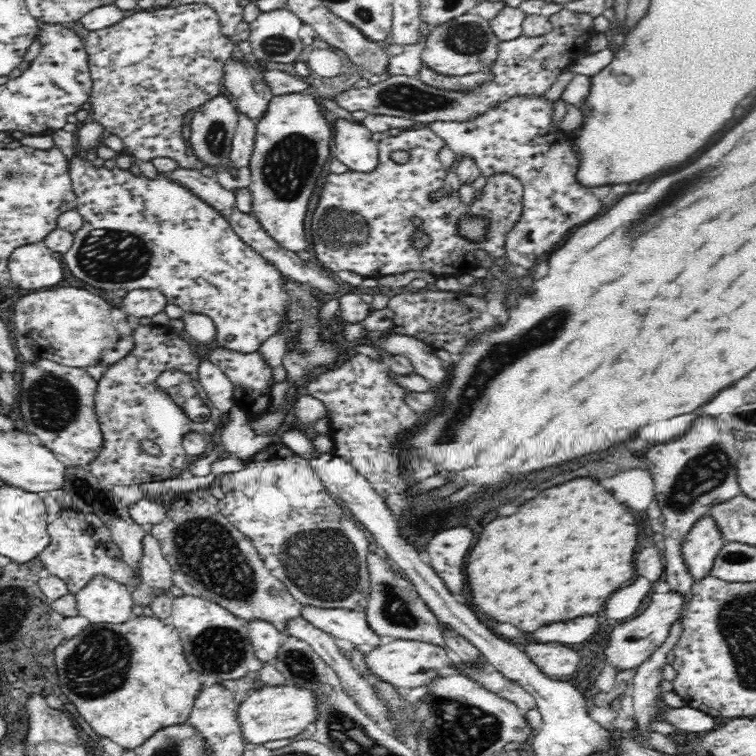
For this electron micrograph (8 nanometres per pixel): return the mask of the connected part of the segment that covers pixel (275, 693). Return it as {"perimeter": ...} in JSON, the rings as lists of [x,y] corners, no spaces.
{"perimeter":[[[296,684],[274,687],[262,685],[245,698],[236,719],[248,746],[261,746],[268,740],[294,738],[304,730],[310,729],[318,720],[318,695]]]}

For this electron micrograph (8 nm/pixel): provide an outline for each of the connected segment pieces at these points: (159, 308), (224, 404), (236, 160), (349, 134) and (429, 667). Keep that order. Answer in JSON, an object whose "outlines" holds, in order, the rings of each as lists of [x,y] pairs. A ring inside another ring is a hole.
{"outlines":[[[[136,289],[127,292],[122,299],[123,311],[128,315],[137,316],[139,319],[152,318],[158,312],[164,312],[168,301],[164,293],[156,289]]],[[[203,358],[199,362],[198,376],[198,381],[210,398],[210,402],[220,412],[227,413],[235,406],[234,385],[218,365]]],[[[238,111],[237,124],[238,126],[232,142],[232,154],[230,154],[235,170],[240,166],[248,165],[251,161],[257,134],[256,120]]],[[[333,117],[333,158],[354,171],[368,172],[375,169],[378,164],[379,142],[374,141],[373,133],[363,122]]],[[[394,639],[387,645],[381,645],[370,652],[365,652],[364,659],[374,676],[400,690],[430,685],[442,677],[444,668],[452,668],[454,663],[448,656],[448,650],[434,643],[412,639]]]]}

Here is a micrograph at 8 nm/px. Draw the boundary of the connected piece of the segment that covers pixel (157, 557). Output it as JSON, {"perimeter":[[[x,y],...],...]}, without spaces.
{"perimeter":[[[145,527],[144,531],[139,568],[141,580],[152,590],[160,588],[169,593],[170,587],[174,585],[172,568],[162,553],[160,541],[150,533],[149,527]]]}

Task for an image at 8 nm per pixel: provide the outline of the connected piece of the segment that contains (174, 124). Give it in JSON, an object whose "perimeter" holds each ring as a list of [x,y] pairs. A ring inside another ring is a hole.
{"perimeter":[[[198,3],[141,10],[110,26],[89,31],[84,42],[93,79],[89,102],[94,114],[90,120],[98,121],[104,130],[122,138],[125,143],[122,152],[140,162],[168,156],[176,159],[182,168],[202,168],[203,164],[191,152],[192,146],[182,140],[182,122],[189,110],[223,94],[224,64],[235,44],[220,30],[217,13],[208,5]]]}

